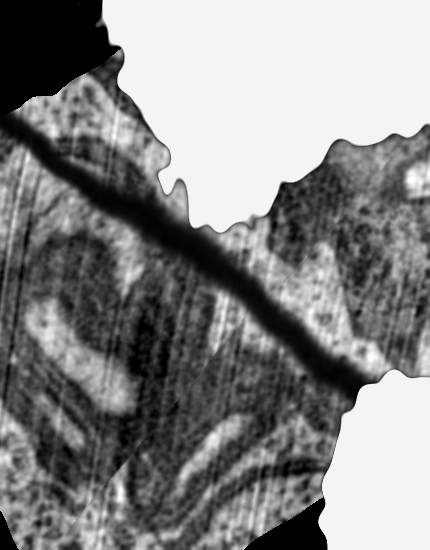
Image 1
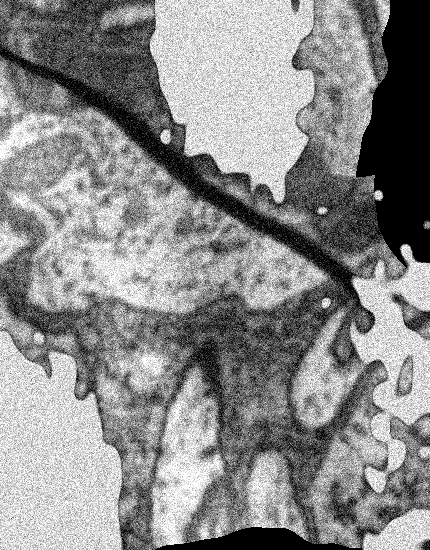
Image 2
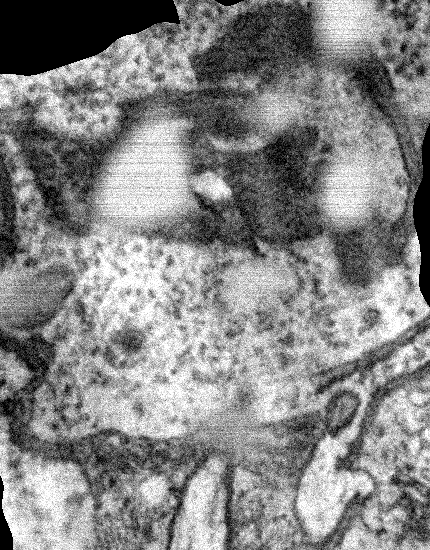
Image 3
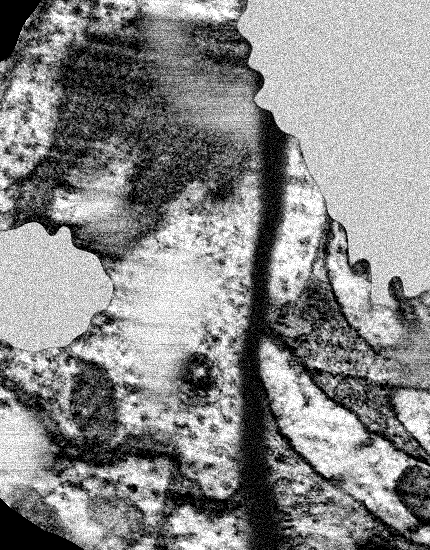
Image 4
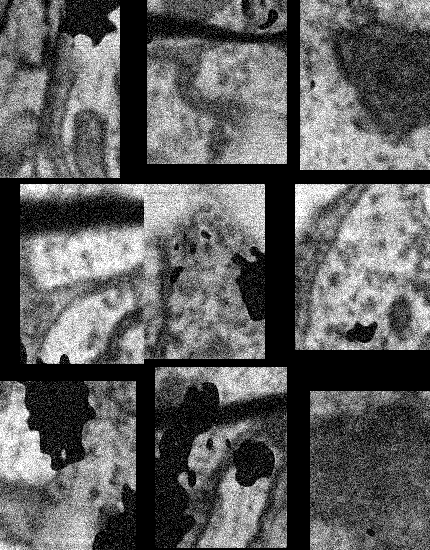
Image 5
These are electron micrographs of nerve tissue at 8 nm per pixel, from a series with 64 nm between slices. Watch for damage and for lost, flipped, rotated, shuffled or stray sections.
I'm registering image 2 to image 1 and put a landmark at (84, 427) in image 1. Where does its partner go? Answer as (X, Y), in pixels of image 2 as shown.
(102, 22)

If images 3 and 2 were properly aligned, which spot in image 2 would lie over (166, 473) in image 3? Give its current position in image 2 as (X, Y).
(165, 348)

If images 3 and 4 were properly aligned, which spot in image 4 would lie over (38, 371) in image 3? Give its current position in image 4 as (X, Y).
(162, 462)

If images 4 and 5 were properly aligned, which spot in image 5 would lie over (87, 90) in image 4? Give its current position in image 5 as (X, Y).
(353, 413)

